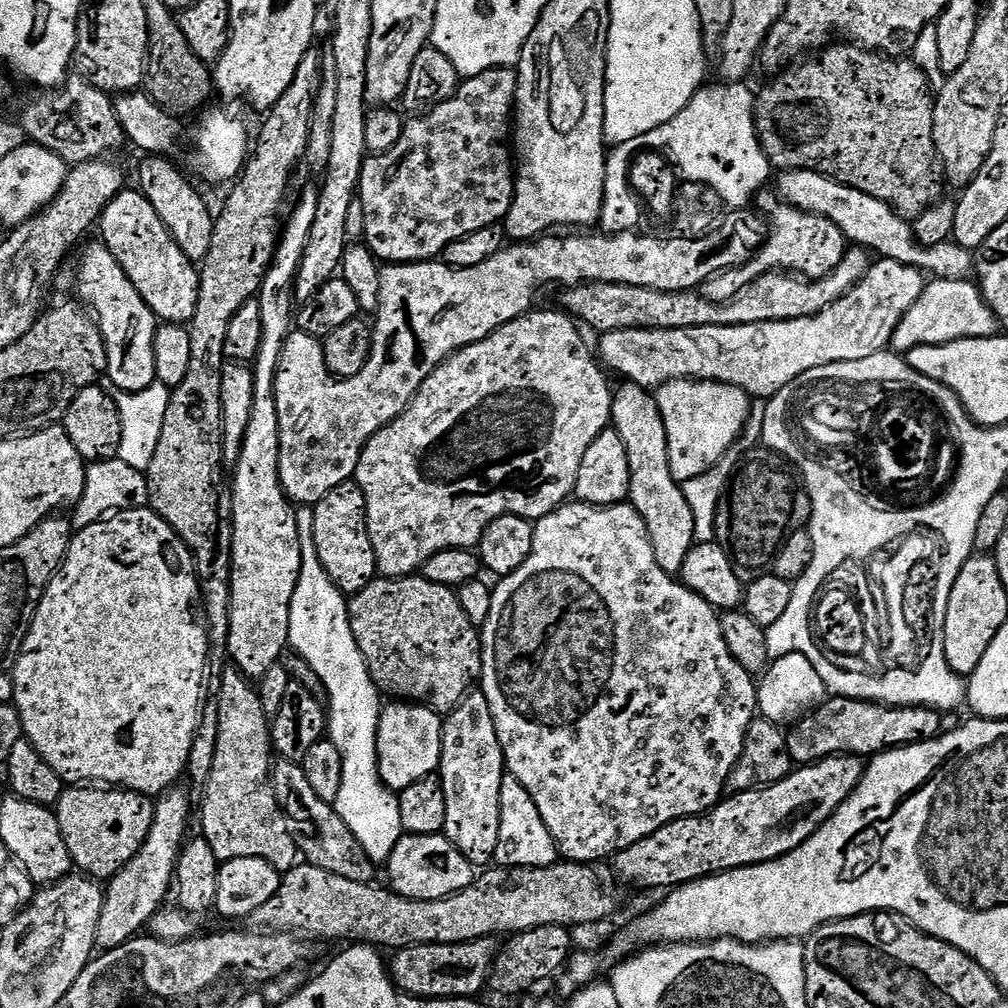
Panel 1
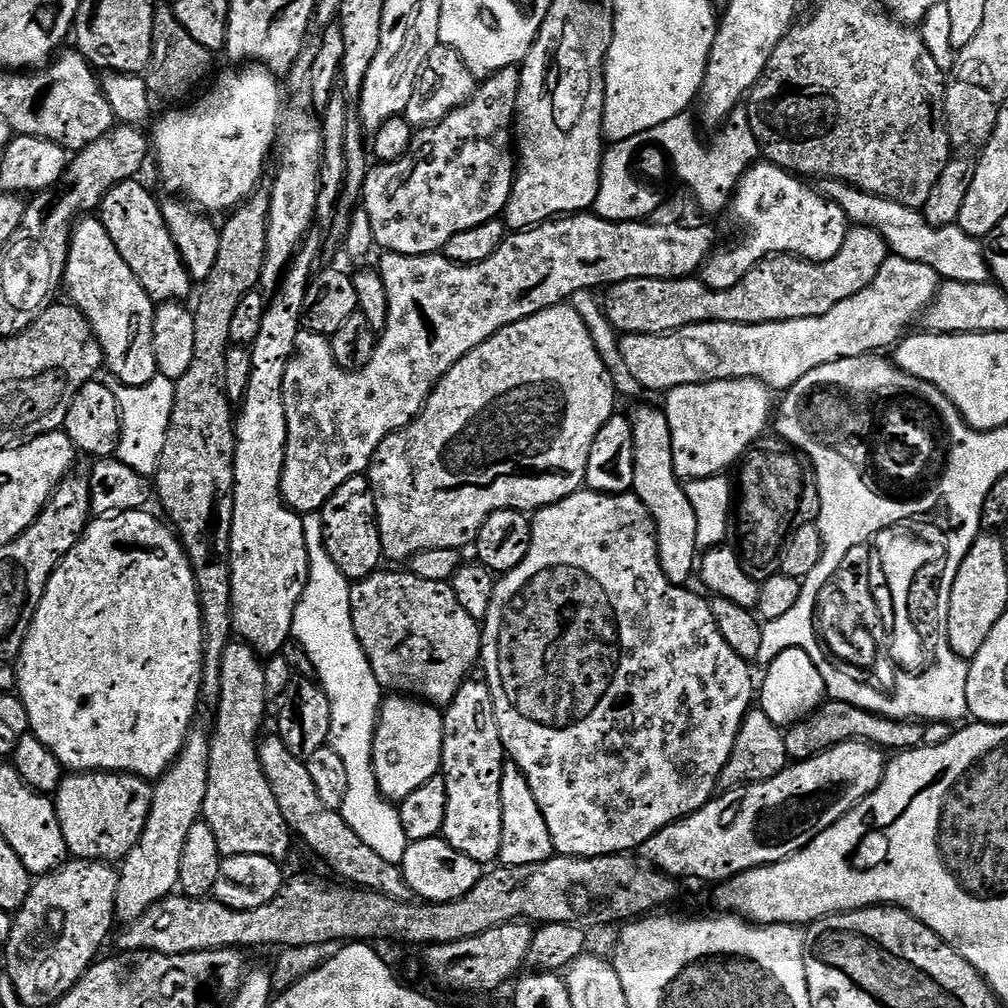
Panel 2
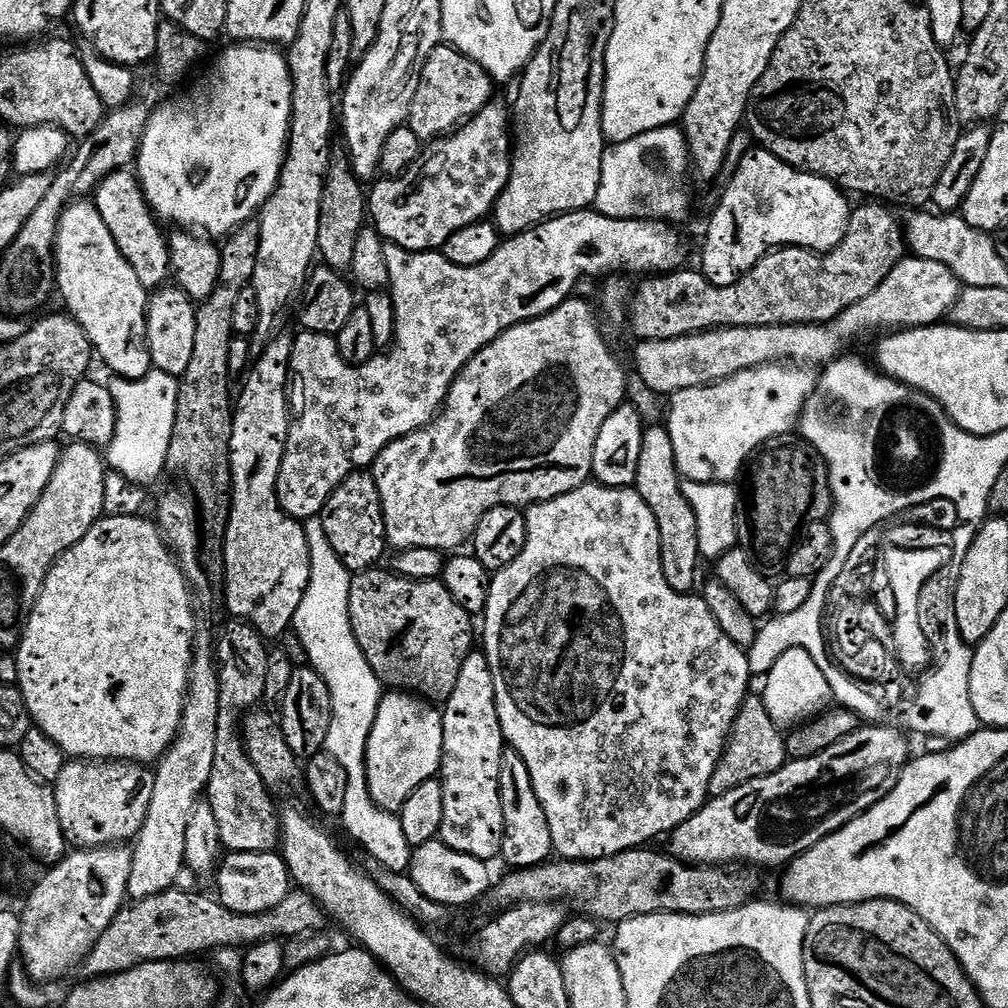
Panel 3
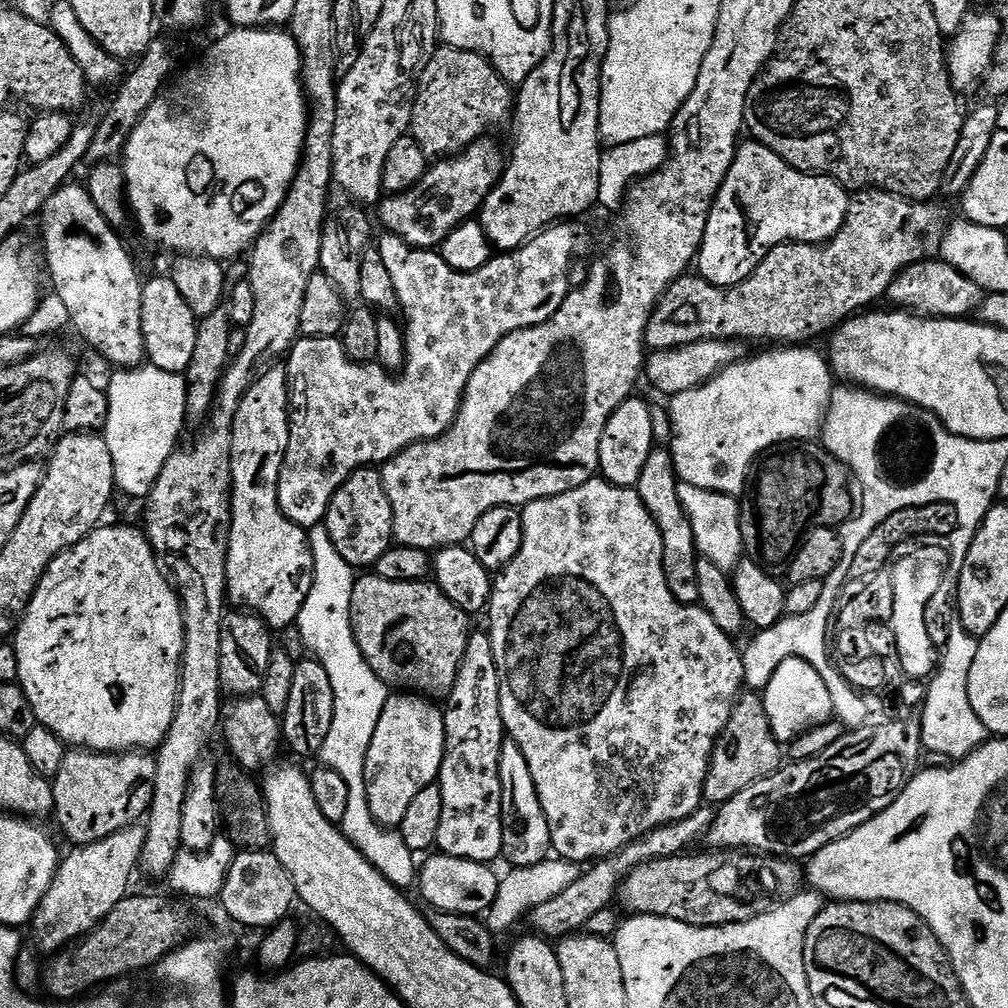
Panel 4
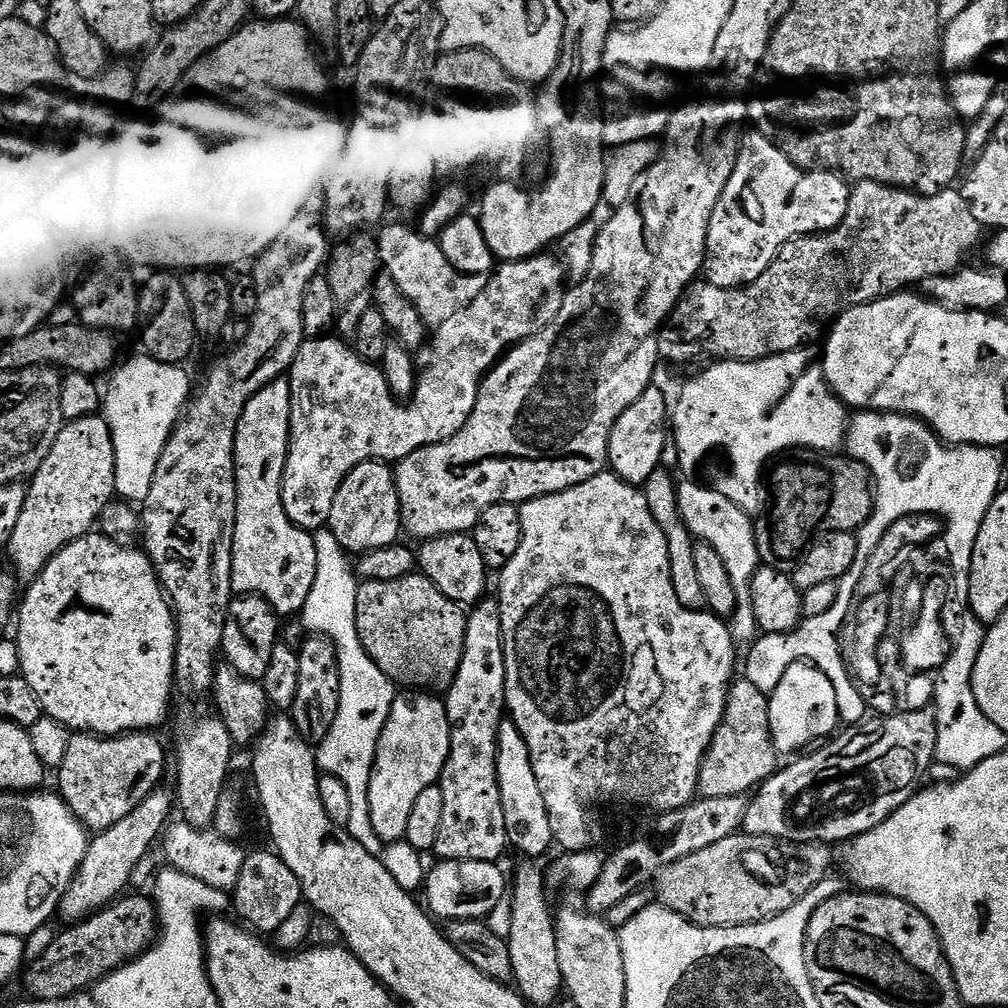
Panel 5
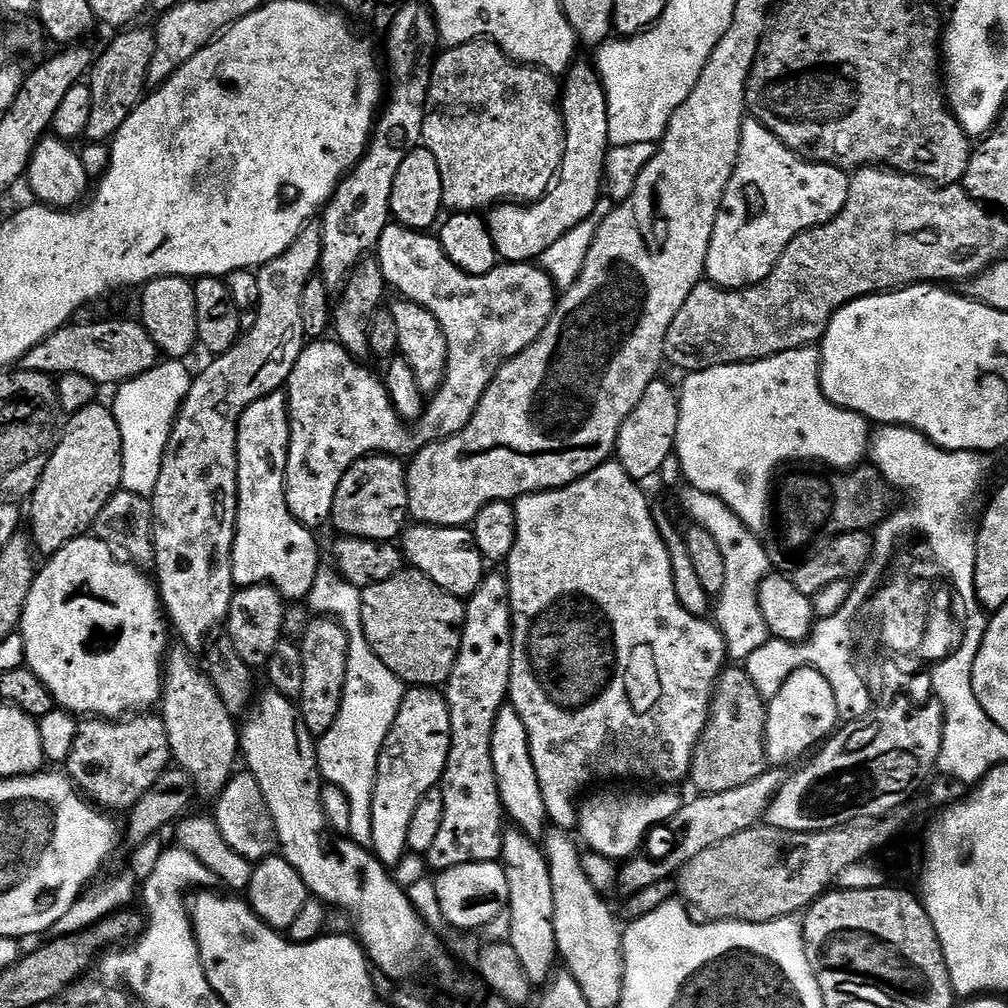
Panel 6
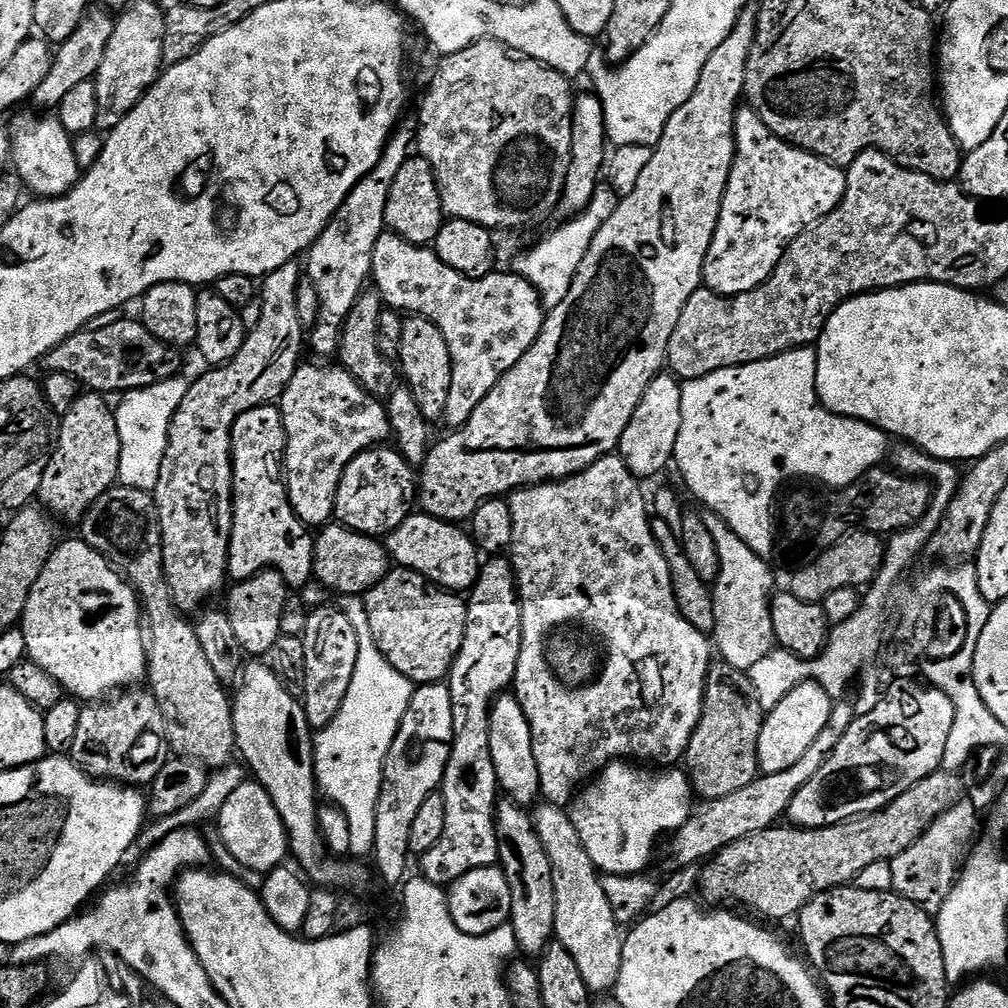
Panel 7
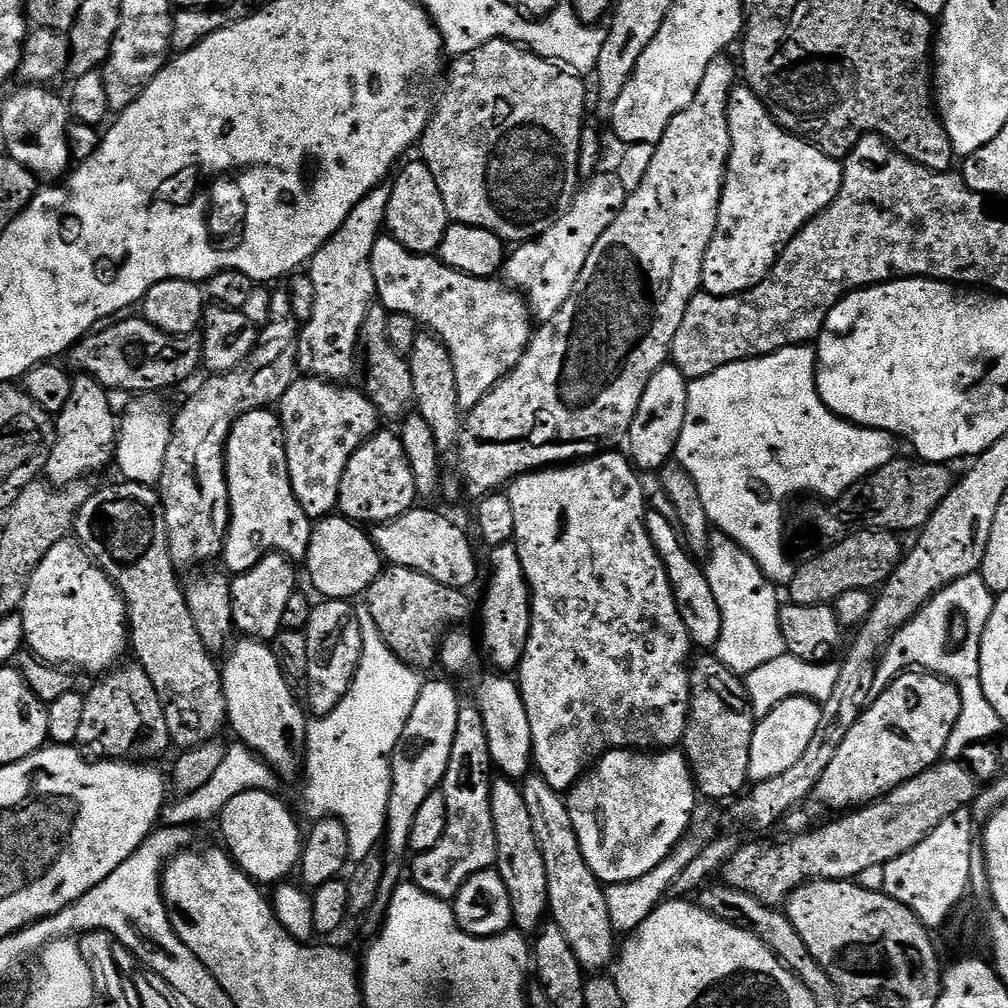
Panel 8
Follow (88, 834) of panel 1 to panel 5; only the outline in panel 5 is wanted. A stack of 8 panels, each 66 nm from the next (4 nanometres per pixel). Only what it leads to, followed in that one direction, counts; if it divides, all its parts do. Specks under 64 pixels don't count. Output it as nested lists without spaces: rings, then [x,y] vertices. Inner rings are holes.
[[[151,731],[129,732],[123,736],[93,736],[91,734],[73,735],[66,749],[66,759],[58,769],[60,788],[58,794],[66,802],[69,810],[79,818],[89,833],[104,832],[110,826],[122,822],[126,814],[132,813],[155,788],[161,787],[164,776],[164,748]]]

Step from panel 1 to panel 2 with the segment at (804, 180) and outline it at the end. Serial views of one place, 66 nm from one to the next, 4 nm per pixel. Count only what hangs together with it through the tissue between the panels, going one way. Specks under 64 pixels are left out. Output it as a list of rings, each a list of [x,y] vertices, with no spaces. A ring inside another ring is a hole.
[[[828,182],[825,185],[822,188],[823,195],[833,200],[853,225],[873,228],[880,233],[880,237],[888,243],[891,255],[901,256],[910,262],[922,262],[933,268],[945,281],[985,284],[991,279],[987,255],[981,241],[963,232],[956,224],[935,228],[927,222],[923,211],[907,208],[893,200],[884,200],[880,196],[871,196],[851,184]]]

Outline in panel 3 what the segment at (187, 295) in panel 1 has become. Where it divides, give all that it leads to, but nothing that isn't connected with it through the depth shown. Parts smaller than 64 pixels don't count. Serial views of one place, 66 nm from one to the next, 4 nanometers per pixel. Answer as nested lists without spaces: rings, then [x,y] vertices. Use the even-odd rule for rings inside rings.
[[[132,170],[115,172],[109,176],[94,193],[94,203],[98,214],[102,214],[102,222],[106,222],[114,242],[118,242],[118,250],[122,250],[122,258],[130,262],[134,274],[138,274],[138,282],[149,290],[162,289],[169,283],[172,267],[165,229],[150,211],[145,199],[144,189],[140,187],[137,173]]]

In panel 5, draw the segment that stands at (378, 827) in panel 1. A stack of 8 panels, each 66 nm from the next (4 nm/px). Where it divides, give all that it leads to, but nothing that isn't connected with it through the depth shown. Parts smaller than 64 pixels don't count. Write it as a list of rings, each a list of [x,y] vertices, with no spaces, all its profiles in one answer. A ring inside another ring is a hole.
[[[320,530],[315,533],[315,537],[318,570],[314,586],[310,590],[310,598],[306,598],[302,619],[309,633],[327,636],[331,640],[333,647],[336,648],[340,671],[338,714],[334,718],[334,726],[330,726],[330,734],[326,734],[324,741],[315,749],[316,763],[321,773],[338,778],[350,794],[350,822],[346,825],[346,831],[366,850],[381,855],[381,860],[391,877],[404,890],[415,893],[419,887],[420,889],[423,887],[426,878],[426,866],[420,863],[421,853],[416,852],[405,840],[389,843],[384,848],[384,843],[372,828],[368,805],[368,787],[376,746],[398,688],[390,678],[386,678],[386,674],[382,674],[382,670],[378,670],[378,666],[366,654],[358,638],[356,625],[358,577],[354,571],[353,561],[346,555],[338,538],[334,538],[332,532]]]

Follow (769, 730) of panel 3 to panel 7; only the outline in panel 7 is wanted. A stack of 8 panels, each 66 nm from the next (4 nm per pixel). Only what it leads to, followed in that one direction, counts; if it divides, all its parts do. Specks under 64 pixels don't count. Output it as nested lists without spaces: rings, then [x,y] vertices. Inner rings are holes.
[[[723,662],[713,663],[704,683],[700,721],[683,759],[692,791],[701,801],[726,798],[726,794],[734,794],[734,790],[742,790],[742,786],[756,780],[760,772],[758,738],[765,715],[747,671]]]

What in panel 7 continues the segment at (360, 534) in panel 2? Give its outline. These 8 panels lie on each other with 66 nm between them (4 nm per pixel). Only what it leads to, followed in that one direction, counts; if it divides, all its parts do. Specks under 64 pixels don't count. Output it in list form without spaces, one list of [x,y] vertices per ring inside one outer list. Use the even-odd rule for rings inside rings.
[[[392,446],[367,448],[346,466],[336,495],[335,519],[345,528],[364,536],[387,537],[405,518],[413,515],[418,500],[418,476],[413,465],[404,461]]]

